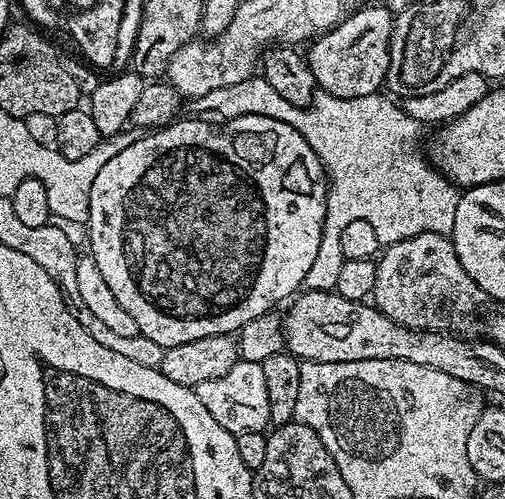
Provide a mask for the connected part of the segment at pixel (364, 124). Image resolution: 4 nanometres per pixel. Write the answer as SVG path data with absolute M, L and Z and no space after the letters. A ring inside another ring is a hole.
M253 77L238 81L238 85L202 93L197 99L188 99L182 111L187 118L218 124L247 115L274 117L274 121L286 121L286 125L306 137L325 169L328 200L322 245L318 245L314 265L310 265L304 278L304 287L309 291L331 291L345 261L342 229L346 229L350 221L366 221L374 229L379 243L387 245L406 241L406 237L418 237L418 233L451 236L454 217L458 217L461 188L437 171L425 152L424 155L420 152L422 124L409 117L399 102L391 101L396 102L384 93L349 99L320 93L310 106L299 107L290 105L263 77Z

